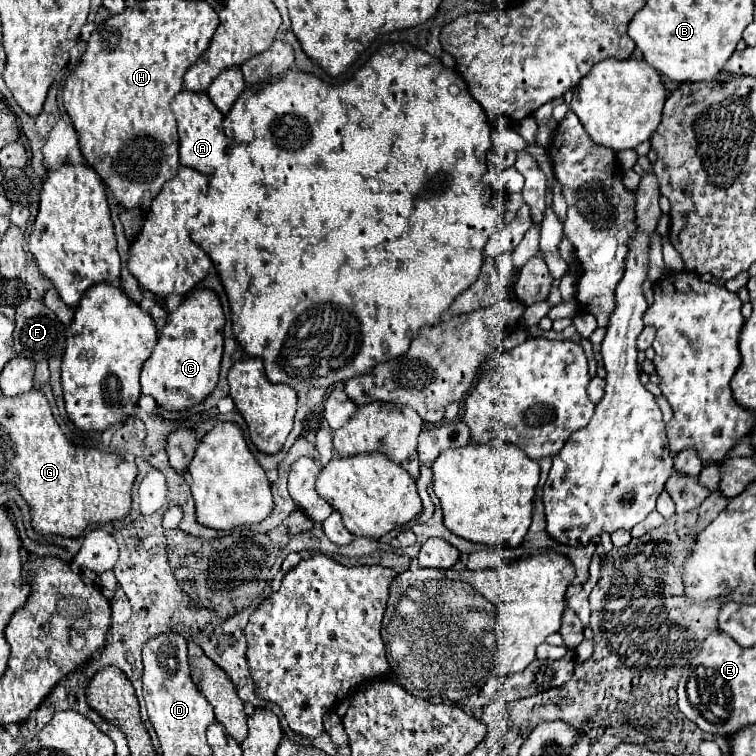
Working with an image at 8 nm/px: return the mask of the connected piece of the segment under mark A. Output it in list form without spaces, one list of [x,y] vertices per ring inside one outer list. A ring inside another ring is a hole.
[[[183,89],[173,97],[171,101],[173,115],[177,119],[177,129],[179,129],[179,159],[181,165],[187,165],[191,169],[197,169],[199,173],[211,175],[223,161],[227,153],[227,141],[223,133],[223,113],[213,105],[207,93],[197,93],[197,91],[187,91]]]

